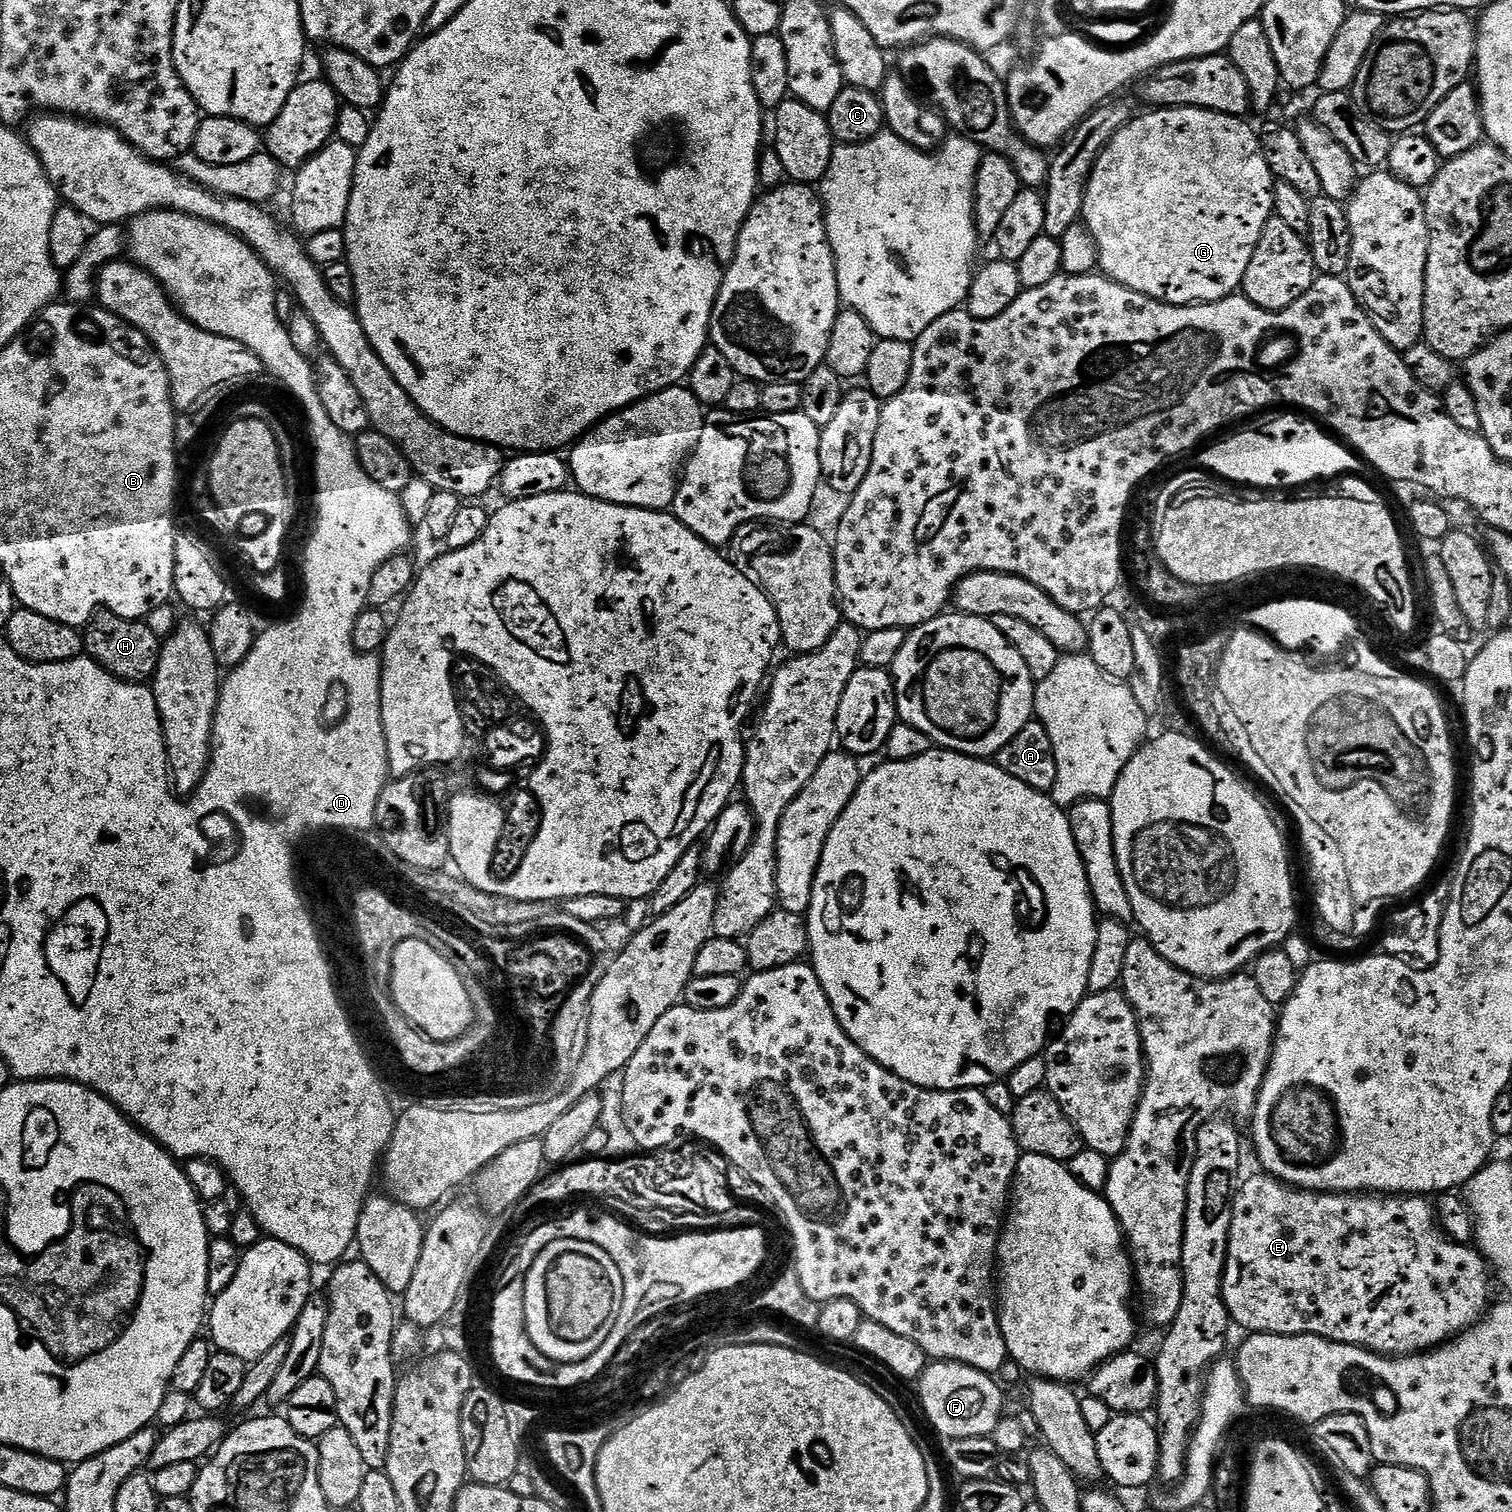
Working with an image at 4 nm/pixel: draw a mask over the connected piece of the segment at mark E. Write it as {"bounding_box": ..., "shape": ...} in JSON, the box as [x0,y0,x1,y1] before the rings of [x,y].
{"bounding_box":[1224,1174,1494,1356],"shape":[[[1267,1174],[1252,1176],[1243,1181],[1236,1189],[1236,1201],[1232,1203],[1232,1221],[1230,1222],[1230,1238],[1228,1239],[1228,1257],[1224,1267],[1224,1305],[1228,1311],[1231,1323],[1240,1328],[1245,1328],[1245,1333],[1255,1334],[1265,1332],[1275,1336],[1321,1336],[1327,1340],[1333,1340],[1339,1344],[1349,1344],[1359,1348],[1368,1348],[1372,1352],[1379,1352],[1381,1356],[1410,1356],[1417,1352],[1427,1352],[1433,1348],[1439,1348],[1441,1344],[1447,1344],[1454,1336],[1460,1335],[1466,1328],[1471,1328],[1477,1320],[1483,1317],[1490,1307],[1488,1295],[1492,1292],[1494,1276],[1490,1271],[1490,1265],[1484,1256],[1475,1247],[1467,1244],[1459,1244],[1449,1238],[1444,1233],[1444,1229],[1436,1221],[1436,1210],[1431,1199],[1422,1196],[1405,1196],[1403,1194],[1353,1194],[1350,1192],[1305,1192],[1294,1188],[1290,1184],[1284,1184],[1280,1180],[1275,1180]]]}

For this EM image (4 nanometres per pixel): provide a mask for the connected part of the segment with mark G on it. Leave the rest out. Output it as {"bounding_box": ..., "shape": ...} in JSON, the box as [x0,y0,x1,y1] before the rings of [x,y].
{"bounding_box":[1082,108,1274,304],"shape":[[[1156,108],[1148,111],[1152,112],[1146,113],[1145,116],[1133,115],[1129,123],[1122,126],[1100,151],[1100,157],[1086,186],[1082,222],[1088,227],[1089,234],[1098,246],[1099,271],[1114,282],[1130,290],[1138,290],[1138,294],[1161,300],[1163,304],[1212,304],[1215,300],[1233,295],[1243,285],[1246,266],[1250,266],[1250,258],[1254,258],[1254,250],[1262,238],[1262,230],[1274,214],[1274,177],[1270,166],[1266,166],[1257,129],[1244,124],[1248,122],[1241,117],[1227,116],[1205,108]]]}

